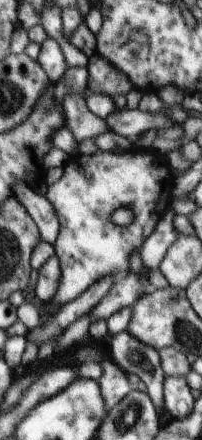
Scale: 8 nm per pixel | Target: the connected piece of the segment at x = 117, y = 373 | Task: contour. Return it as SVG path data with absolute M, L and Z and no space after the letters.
M103 359L100 364L103 372L98 382L106 408L109 411L114 405L117 405L118 401L121 401L133 390L131 389L131 383L127 380L127 373L113 359Z

